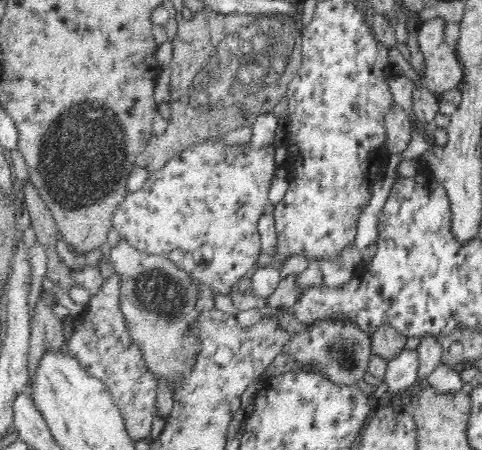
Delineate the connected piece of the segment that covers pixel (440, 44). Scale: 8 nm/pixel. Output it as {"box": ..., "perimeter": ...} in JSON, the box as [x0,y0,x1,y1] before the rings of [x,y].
{"box":[417,17,463,97],"perimeter":[[[437,17],[417,26],[417,39],[426,63],[425,74],[418,85],[426,87],[436,97],[446,90],[459,88],[463,76],[457,55],[444,41],[446,23]]]}

